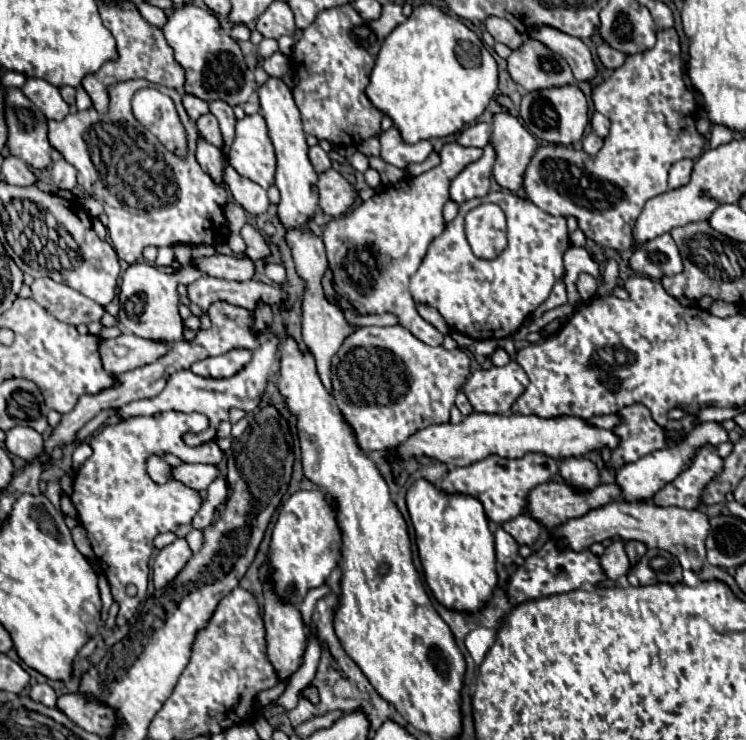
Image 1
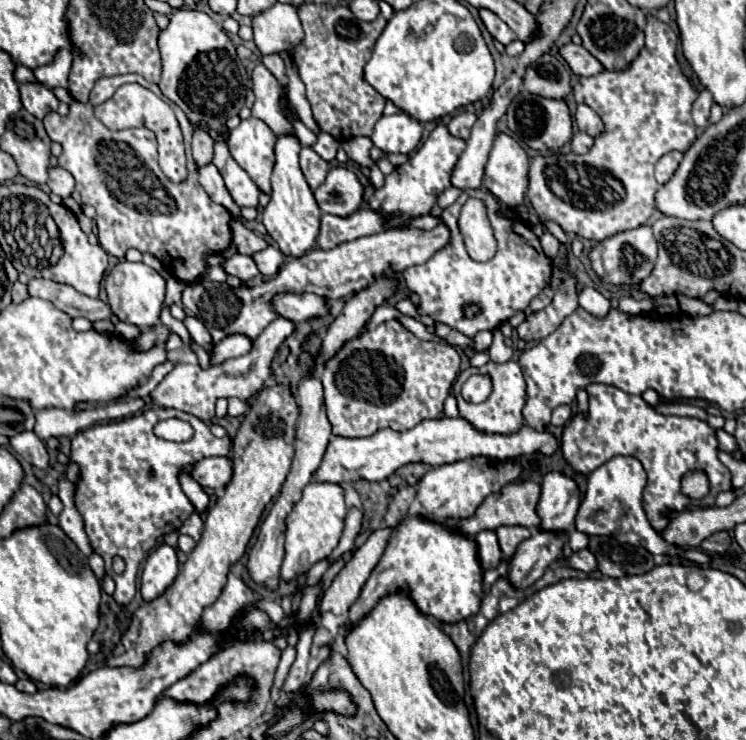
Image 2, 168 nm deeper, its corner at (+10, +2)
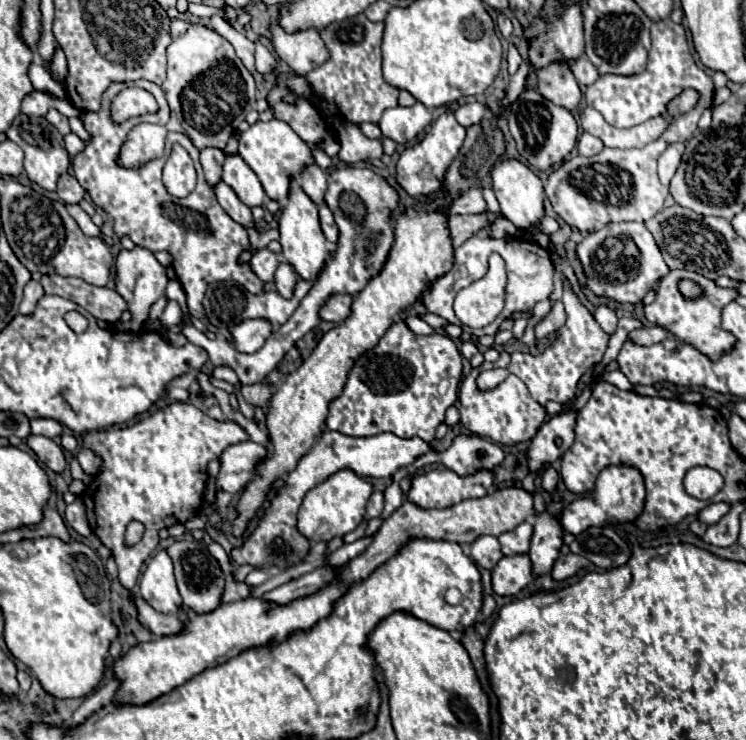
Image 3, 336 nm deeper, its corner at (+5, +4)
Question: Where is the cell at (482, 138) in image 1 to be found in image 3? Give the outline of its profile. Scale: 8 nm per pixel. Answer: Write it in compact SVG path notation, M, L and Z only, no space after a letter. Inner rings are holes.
M479 102L461 104L461 106L455 110L455 118L457 118L457 122L459 122L463 128L469 128L469 126L481 122L483 116L485 116L485 106L479 104Z

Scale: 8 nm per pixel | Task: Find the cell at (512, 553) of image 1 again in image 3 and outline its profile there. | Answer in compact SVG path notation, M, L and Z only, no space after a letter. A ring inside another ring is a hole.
M481 536L471 544L469 556L485 570L493 570L497 562L503 558L499 540L495 536Z

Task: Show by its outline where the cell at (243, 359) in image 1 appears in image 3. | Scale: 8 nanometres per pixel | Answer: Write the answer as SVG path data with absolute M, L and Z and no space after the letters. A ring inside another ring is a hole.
M265 320L241 322L231 328L231 344L239 352L251 354L251 352L257 352L265 344L269 334L271 334L271 324Z

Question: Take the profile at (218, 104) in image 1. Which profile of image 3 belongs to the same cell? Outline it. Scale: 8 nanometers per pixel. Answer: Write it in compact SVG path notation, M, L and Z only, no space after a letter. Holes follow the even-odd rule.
M239 154L225 158L221 180L229 184L235 190L235 194L241 198L241 202L245 202L249 208L263 206L265 190L259 178L255 176L255 172L245 164L245 160Z

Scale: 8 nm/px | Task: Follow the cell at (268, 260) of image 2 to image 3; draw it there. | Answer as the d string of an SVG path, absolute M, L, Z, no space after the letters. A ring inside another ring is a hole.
M281 262L281 264L277 266L277 272L275 272L277 292L279 292L283 298L291 298L295 282L297 282L297 274L295 274L293 266L289 266L287 262Z

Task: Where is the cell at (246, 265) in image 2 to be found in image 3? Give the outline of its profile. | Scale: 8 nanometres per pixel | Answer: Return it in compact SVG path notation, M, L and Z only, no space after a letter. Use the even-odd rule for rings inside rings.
M267 248L263 250L257 250L249 262L251 270L263 280L263 282L271 282L273 280L273 274L275 274L275 268L279 264L279 256L269 252Z

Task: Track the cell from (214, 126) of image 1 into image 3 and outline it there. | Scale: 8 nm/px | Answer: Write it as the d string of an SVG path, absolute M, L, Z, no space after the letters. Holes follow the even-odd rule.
M205 148L201 150L201 166L205 172L205 178L211 186L215 186L221 180L221 168L223 168L225 154L219 148Z

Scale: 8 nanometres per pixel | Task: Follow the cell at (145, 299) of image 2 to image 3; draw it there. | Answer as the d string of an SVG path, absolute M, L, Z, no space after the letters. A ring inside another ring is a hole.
M135 246L133 250L121 250L119 256L117 256L115 266L119 268L119 276L115 276L115 290L125 298L127 306L129 306L131 324L133 324L131 330L139 332L143 322L149 316L149 310L151 310L153 302L157 302L157 298L161 298L165 294L165 286L169 282L167 272L149 250L139 248L139 246ZM117 280L119 280L119 284L117 284Z

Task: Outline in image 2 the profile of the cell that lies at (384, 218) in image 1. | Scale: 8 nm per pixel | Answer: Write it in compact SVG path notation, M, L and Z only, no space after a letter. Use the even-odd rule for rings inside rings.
M438 124L430 132L428 140L408 158L408 162L396 166L394 172L390 176L386 176L384 186L374 192L374 196L370 198L368 204L372 206L372 210L378 210L386 216L390 216L390 214L406 214L406 216L428 214L432 210L432 206L436 204L438 194L452 186L450 174L452 174L460 154L464 152L464 148L466 148L466 142L462 138L452 136L444 124Z

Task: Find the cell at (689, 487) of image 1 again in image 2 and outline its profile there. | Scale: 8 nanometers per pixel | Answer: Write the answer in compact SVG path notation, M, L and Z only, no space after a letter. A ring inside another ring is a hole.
M588 384L588 414L576 412L564 426L560 450L570 468L582 476L588 476L610 458L624 454L642 462L648 474L648 486L644 494L644 510L652 528L662 534L670 522L670 512L682 512L686 508L708 508L720 492L730 488L730 470L718 460L718 438L714 428L704 420L690 416L664 416L656 414L642 396L632 396L620 388L608 384ZM690 470L706 472L710 480L710 494L702 500L686 498L680 492L680 480Z

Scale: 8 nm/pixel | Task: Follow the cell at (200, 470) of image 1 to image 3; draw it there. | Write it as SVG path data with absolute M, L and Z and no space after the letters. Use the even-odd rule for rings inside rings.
M251 440L229 446L229 450L225 450L225 454L221 454L219 458L221 466L217 474L217 488L237 494L253 478L255 464L265 456L265 446L259 446Z

